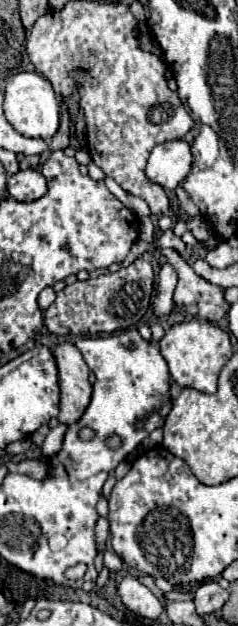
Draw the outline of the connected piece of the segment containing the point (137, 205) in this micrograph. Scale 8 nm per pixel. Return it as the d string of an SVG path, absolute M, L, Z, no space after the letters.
M105 178L105 184L107 184L107 188L113 192L113 196L115 198L119 198L127 208L135 208L133 212L141 218L141 216L149 216L151 214L151 210L147 208L147 202L143 200L143 198L133 198L129 192L125 192L113 178Z

